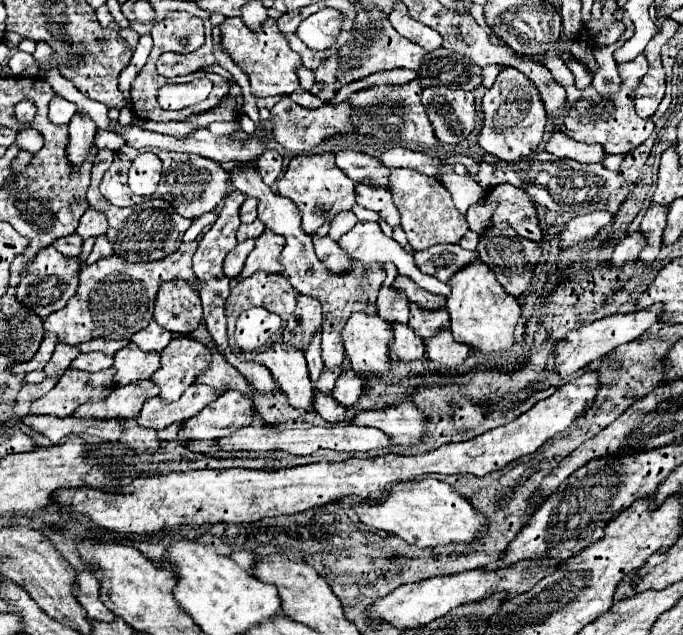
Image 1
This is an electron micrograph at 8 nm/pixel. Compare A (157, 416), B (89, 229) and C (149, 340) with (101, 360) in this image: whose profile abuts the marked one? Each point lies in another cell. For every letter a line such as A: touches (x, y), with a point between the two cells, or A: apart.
A: apart
B: apart
C: apart

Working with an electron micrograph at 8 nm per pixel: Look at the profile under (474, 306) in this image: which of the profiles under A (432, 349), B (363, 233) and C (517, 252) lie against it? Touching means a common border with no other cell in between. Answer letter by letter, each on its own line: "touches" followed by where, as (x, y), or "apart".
A: touches (458, 342)
B: touches (450, 289)
C: touches (497, 279)

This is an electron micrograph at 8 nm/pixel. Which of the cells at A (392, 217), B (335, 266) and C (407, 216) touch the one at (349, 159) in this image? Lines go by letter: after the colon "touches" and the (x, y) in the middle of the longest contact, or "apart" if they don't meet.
A: touches (372, 184)
B: apart
C: touches (388, 178)

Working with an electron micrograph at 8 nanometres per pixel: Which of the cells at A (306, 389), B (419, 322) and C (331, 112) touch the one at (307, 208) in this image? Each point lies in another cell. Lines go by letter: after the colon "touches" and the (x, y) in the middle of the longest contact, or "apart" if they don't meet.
A: apart
B: apart
C: touches (297, 155)

